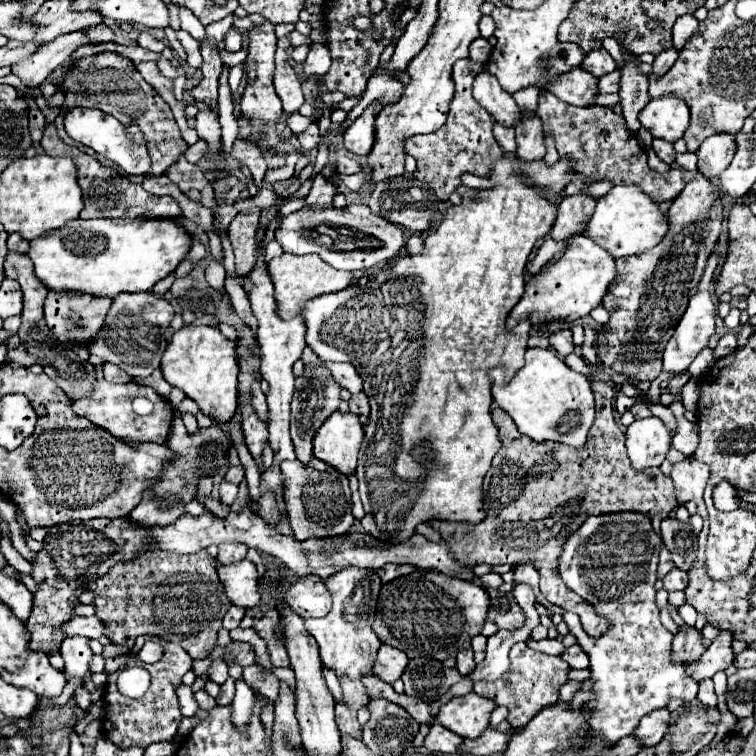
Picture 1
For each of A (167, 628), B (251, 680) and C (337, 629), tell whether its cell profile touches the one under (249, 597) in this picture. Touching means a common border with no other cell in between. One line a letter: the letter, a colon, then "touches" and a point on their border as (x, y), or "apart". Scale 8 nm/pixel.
A: touches (222, 585)
B: apart
C: apart

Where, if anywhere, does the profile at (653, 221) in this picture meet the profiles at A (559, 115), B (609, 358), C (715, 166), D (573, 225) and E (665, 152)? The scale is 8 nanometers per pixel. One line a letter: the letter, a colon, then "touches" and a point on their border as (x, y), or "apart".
A: touches (639, 188)
B: touches (652, 246)
C: apart
D: touches (590, 218)
E: apart

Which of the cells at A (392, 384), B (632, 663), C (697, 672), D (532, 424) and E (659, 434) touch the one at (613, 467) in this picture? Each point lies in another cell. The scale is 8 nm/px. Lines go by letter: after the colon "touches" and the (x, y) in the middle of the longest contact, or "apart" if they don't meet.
A: touches (482, 482)
B: touches (574, 590)
C: apart
D: touches (548, 440)
E: touches (630, 460)

